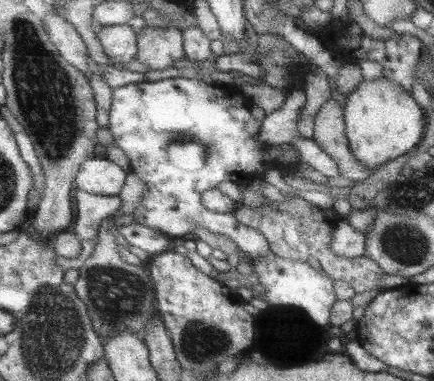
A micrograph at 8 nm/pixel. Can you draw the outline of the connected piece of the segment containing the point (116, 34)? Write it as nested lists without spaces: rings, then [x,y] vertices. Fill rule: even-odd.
[[[127,23],[102,27],[97,38],[104,46],[106,57],[120,69],[126,62],[131,62],[138,51],[135,28]]]

